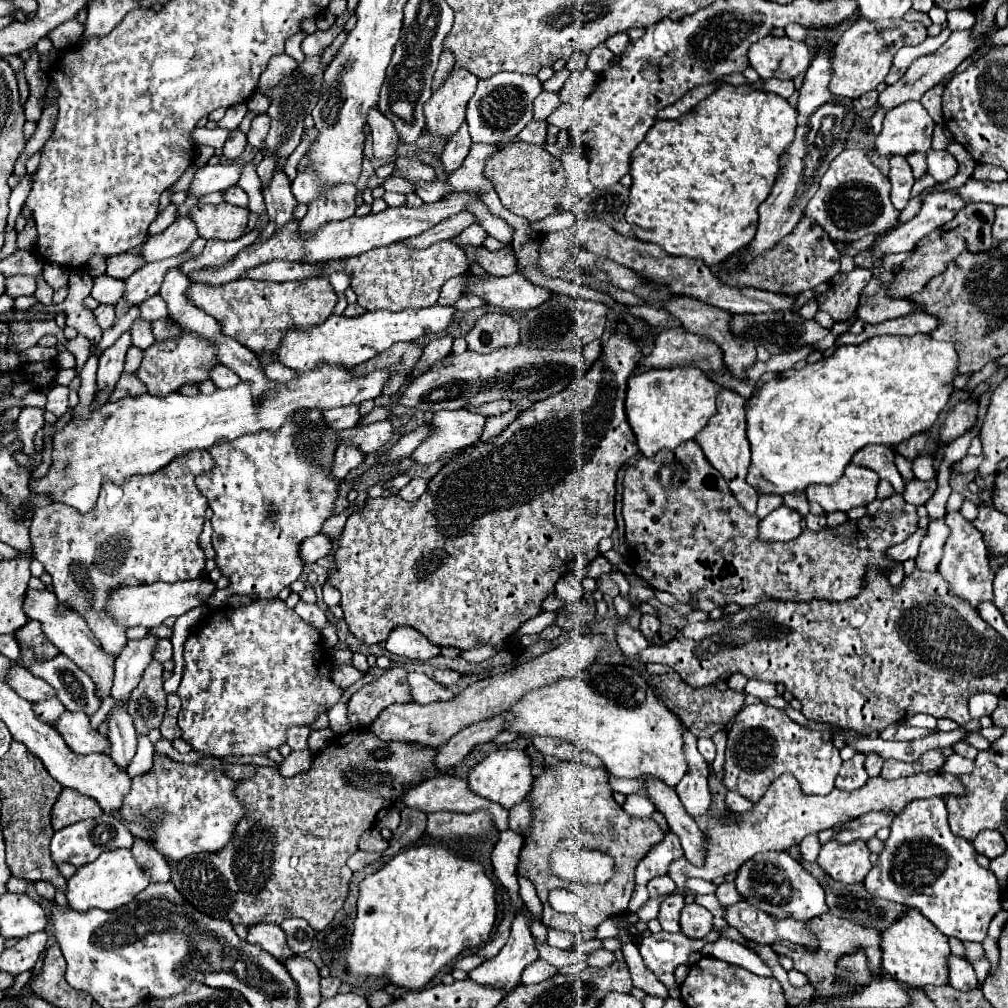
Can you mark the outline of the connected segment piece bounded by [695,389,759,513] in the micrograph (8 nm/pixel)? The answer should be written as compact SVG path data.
M721 389L717 393L717 413L709 419L709 423L705 425L705 429L701 429L695 437L697 445L701 447L705 459L723 475L723 479L727 481L733 497L739 501L739 505L743 505L749 513L755 513L757 507L757 499L759 493L745 483L747 471L749 471L749 463L751 463L751 449L749 449L749 441L747 441L747 423L745 423L745 399L729 389Z

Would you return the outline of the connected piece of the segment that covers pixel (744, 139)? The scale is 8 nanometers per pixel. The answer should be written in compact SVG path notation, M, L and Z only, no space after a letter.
M723 85L679 119L655 121L631 155L633 185L625 219L635 237L659 245L667 255L701 259L709 267L721 265L729 255L749 245L757 231L757 207L769 197L781 173L781 155L793 143L795 119L797 111L773 93L749 85Z

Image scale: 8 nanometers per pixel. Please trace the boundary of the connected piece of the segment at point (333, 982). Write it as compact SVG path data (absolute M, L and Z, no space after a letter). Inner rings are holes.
M335 977L321 979L321 995L323 995L323 997L335 997L339 985L341 985L341 981L335 979Z

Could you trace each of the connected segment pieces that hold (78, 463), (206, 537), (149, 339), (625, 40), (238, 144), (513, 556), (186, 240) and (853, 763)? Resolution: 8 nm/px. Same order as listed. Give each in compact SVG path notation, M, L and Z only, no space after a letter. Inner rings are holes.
M313 369L299 373L297 379L279 383L279 391L273 391L263 407L255 411L251 389L247 381L241 381L233 389L217 389L213 395L185 397L171 393L167 397L153 397L149 393L141 397L125 397L115 403L107 401L99 409L91 409L87 393L79 391L79 405L73 409L73 419L55 433L53 455L47 475L29 481L29 489L39 495L47 495L57 503L75 507L79 513L89 513L95 507L103 477L115 483L125 481L137 473L155 473L181 453L193 449L209 449L221 437L229 441L245 433L257 433L261 429L279 429L287 415L301 409L333 409L343 405L359 405L367 399L381 395L387 381L387 369L371 371L365 377L353 377L351 369Z
M205 521L205 525L203 525L203 533L201 533L201 537L199 537L199 545L201 545L201 549L203 549L203 553L205 553L207 559L213 559L213 555L215 555L213 547L211 547L211 535L213 535L211 523Z
M135 319L129 333L131 333L133 345L139 349L147 349L149 345L155 343L155 337L151 333L151 323L147 323L145 319Z
M617 33L617 35L613 35L611 39L609 39L609 43L605 43L615 55L621 55L621 53L625 53L627 51L627 47L629 47L629 43L631 43L631 39L629 39L629 35L627 33Z
M233 129L233 131L229 133L225 145L223 145L223 157L225 157L225 159L231 159L231 161L239 159L239 155L241 155L243 149L245 149L245 145L247 145L245 133L243 133L241 129Z
M619 325L617 331L611 335L607 343L603 343L603 353L601 357L593 363L593 367L587 371L585 377L577 379L573 385L565 387L561 393L555 393L543 401L533 403L527 411L523 411L509 427L505 427L497 437L485 441L485 443L475 443L461 453L453 455L443 469L429 481L427 491L413 503L403 501L397 495L391 497L377 497L377 499L367 499L365 507L361 511L355 511L349 515L343 535L339 539L339 549L333 555L335 569L327 577L327 583L335 587L341 593L341 609L345 613L345 621L349 625L349 631L363 643L381 643L387 639L391 629L407 625L423 633L433 645L439 647L457 647L457 649L473 649L475 645L481 643L493 643L501 645L505 643L525 621L537 617L543 609L541 603L547 595L551 595L555 589L555 583L559 577L567 573L581 571L587 567L597 555L597 543L603 537L609 537L615 529L615 477L621 465L633 457L639 449L633 437L633 431L629 429L629 423L625 421L625 389L627 389L627 379L633 371L633 365L641 361L641 351L635 343L635 339L629 335L627 325Z
M189 215L177 217L177 221L169 225L163 233L153 235L143 243L141 257L145 257L145 261L161 261L161 259L181 255L191 247L191 243L197 237L199 233L191 217Z
M857 753L853 759L843 761L839 775L837 775L837 781L835 781L835 787L843 789L843 791L853 791L853 789L863 787L865 781L869 779L869 775L863 767L863 761L865 761L863 753Z

